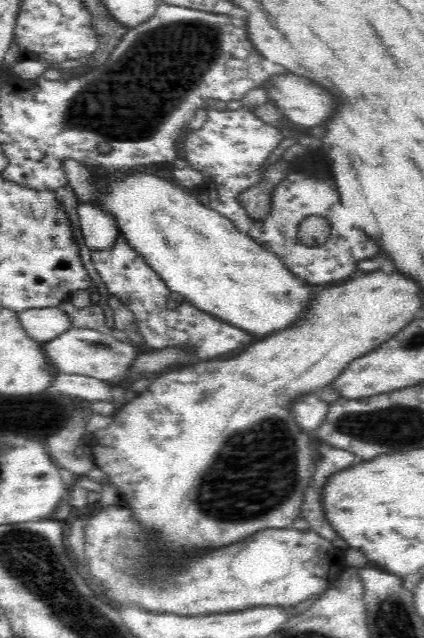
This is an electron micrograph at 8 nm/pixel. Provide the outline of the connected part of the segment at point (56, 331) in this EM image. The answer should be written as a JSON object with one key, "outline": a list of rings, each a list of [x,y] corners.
{"outline":[[[60,307],[30,308],[18,313],[23,329],[31,339],[43,345],[63,335],[73,326]]]}

